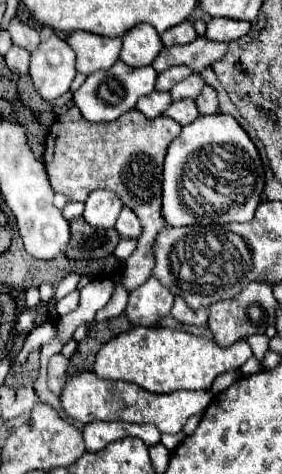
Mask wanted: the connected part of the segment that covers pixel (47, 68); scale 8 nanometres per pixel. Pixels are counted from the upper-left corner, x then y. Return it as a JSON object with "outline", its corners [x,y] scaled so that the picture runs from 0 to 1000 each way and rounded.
{"outline":[[[195,70],[152,82],[138,103],[110,116],[103,167],[160,213],[188,213],[238,196],[266,154],[259,103]]]}

